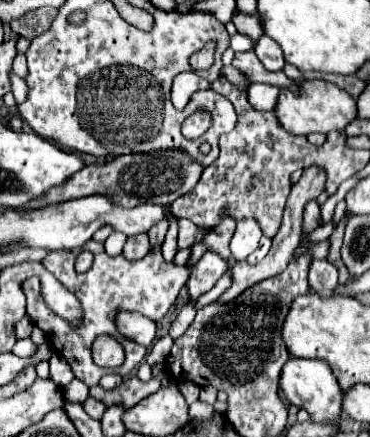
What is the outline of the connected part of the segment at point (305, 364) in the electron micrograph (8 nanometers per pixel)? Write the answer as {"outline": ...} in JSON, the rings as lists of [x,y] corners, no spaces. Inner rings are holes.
{"outline":[[[289,359],[285,367],[281,369],[281,379],[279,379],[279,389],[285,395],[285,399],[299,407],[305,409],[313,421],[337,421],[341,415],[341,397],[343,391],[331,373],[329,365],[317,359]]]}

